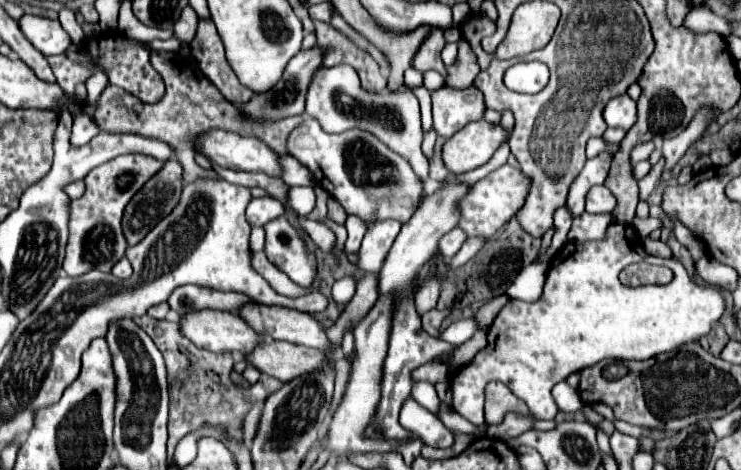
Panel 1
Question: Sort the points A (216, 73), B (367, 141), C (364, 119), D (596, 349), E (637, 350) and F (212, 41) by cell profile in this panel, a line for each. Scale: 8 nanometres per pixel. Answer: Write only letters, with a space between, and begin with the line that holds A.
A F
B
C
D E

